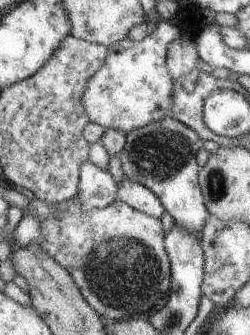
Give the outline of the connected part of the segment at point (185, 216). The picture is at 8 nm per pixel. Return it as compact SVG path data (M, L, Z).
M170 115L154 121L126 135L126 144L118 154L126 179L149 188L163 204L173 221L189 233L200 238L209 215L203 192L199 185L199 169L196 153L205 140Z

